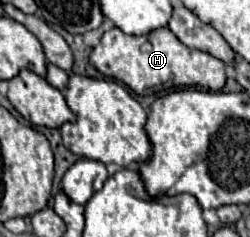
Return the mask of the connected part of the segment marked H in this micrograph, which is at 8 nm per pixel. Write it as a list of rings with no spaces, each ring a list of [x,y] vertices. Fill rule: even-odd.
[[[110,28],[90,52],[90,64],[108,78],[124,82],[132,92],[146,96],[168,88],[202,86],[208,90],[222,90],[226,82],[226,66],[208,52],[184,46],[170,28],[158,28],[144,36],[128,36],[120,28]]]

